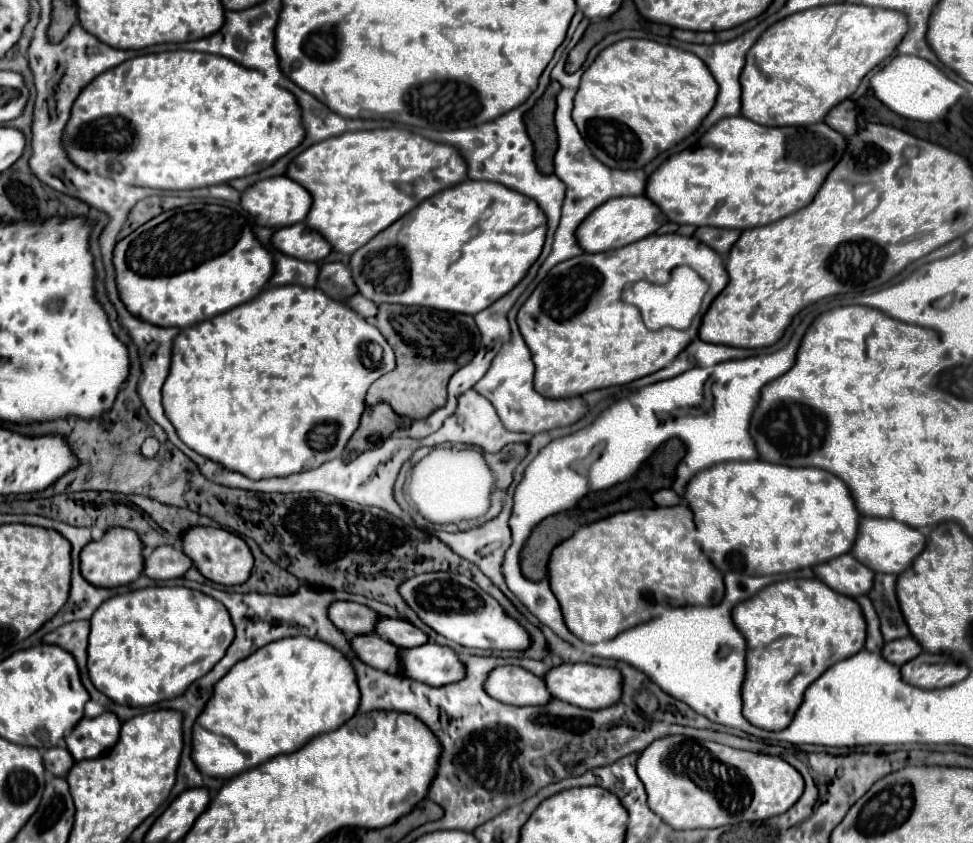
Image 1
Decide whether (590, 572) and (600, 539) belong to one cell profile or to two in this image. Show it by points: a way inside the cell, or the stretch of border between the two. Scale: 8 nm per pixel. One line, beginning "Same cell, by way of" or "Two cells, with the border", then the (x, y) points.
Same cell, by way of (584, 564)

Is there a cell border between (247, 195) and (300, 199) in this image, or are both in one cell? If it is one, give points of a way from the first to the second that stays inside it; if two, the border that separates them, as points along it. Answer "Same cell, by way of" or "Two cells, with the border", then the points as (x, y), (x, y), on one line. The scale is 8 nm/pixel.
Same cell, by way of (252, 191), (287, 187)

